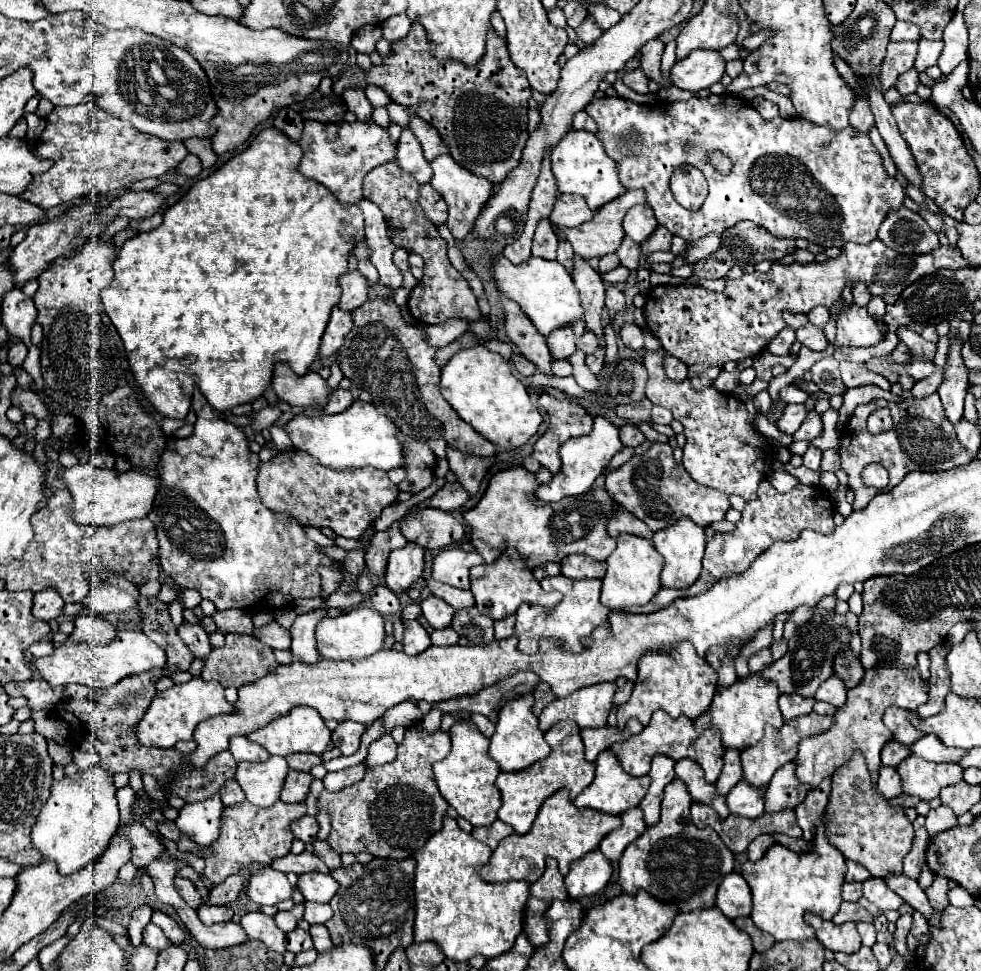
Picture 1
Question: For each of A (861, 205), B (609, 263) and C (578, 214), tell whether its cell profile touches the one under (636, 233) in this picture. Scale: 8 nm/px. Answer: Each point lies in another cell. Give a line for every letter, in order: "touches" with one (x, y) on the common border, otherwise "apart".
A: touches (653, 213)
B: apart
C: apart

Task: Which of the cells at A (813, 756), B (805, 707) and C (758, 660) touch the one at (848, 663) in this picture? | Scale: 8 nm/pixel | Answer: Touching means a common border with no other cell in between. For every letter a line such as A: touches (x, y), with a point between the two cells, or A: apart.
A: touches (859, 682)
B: apart
C: apart

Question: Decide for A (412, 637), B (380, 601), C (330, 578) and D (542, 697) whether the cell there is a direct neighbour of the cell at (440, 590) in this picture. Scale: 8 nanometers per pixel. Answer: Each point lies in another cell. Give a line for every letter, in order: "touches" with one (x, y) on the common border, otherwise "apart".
A: apart
B: apart
C: apart
D: apart

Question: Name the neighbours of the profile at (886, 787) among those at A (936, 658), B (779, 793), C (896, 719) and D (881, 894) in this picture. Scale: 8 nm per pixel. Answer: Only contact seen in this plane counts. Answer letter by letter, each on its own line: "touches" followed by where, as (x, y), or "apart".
A: apart
B: apart
C: apart
D: apart

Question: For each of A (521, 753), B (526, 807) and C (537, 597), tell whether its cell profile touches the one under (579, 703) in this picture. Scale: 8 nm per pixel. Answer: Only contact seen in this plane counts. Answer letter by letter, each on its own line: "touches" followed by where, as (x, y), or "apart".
A: touches (539, 726)
B: touches (562, 721)
C: apart

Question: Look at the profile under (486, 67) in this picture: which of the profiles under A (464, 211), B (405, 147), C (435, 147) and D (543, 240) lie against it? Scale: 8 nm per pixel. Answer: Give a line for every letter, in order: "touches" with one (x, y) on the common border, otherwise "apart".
A: touches (468, 169)
B: apart
C: touches (434, 128)
D: apart

